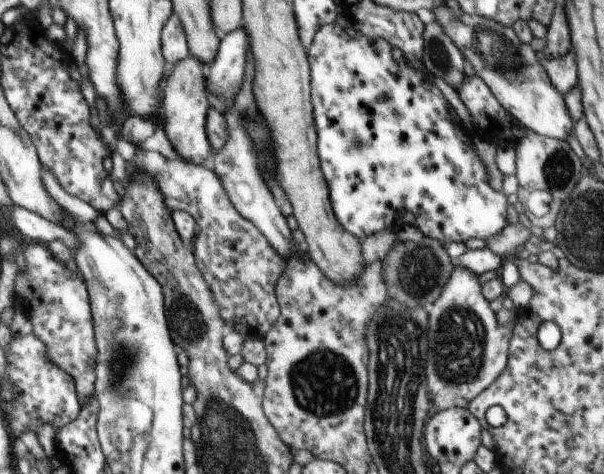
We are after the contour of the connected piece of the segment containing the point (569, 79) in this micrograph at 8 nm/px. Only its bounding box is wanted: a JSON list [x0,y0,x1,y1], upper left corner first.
[540,53,577,96]

